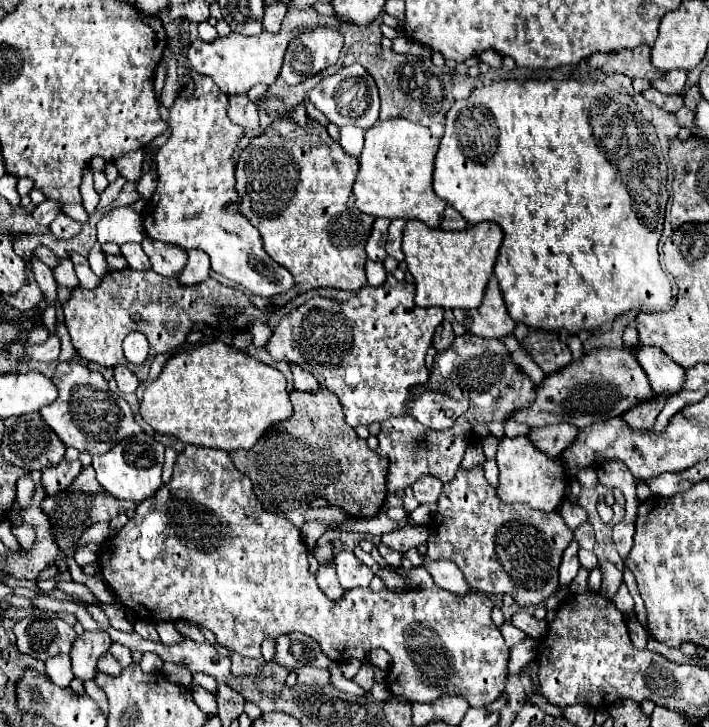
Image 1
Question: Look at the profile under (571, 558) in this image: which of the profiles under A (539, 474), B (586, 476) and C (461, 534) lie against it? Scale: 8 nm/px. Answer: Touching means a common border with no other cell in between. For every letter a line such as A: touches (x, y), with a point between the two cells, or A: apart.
A: apart
B: apart
C: touches (560, 562)

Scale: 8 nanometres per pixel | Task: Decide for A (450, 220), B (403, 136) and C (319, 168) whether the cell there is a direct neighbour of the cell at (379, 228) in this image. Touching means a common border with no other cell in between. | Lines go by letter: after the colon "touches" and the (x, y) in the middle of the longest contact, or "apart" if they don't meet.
A: apart
B: touches (383, 217)
C: touches (367, 239)

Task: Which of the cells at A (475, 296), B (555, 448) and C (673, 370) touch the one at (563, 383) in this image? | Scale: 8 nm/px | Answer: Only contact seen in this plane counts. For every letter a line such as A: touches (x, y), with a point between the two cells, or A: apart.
A: apart
B: touches (557, 423)
C: touches (642, 369)

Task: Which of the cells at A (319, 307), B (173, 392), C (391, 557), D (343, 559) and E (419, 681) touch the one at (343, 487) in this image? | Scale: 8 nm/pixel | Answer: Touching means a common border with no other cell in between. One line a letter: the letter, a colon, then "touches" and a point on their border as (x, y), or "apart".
A: touches (341, 404)
B: touches (268, 428)
C: apart
D: apart
E: touches (247, 478)

